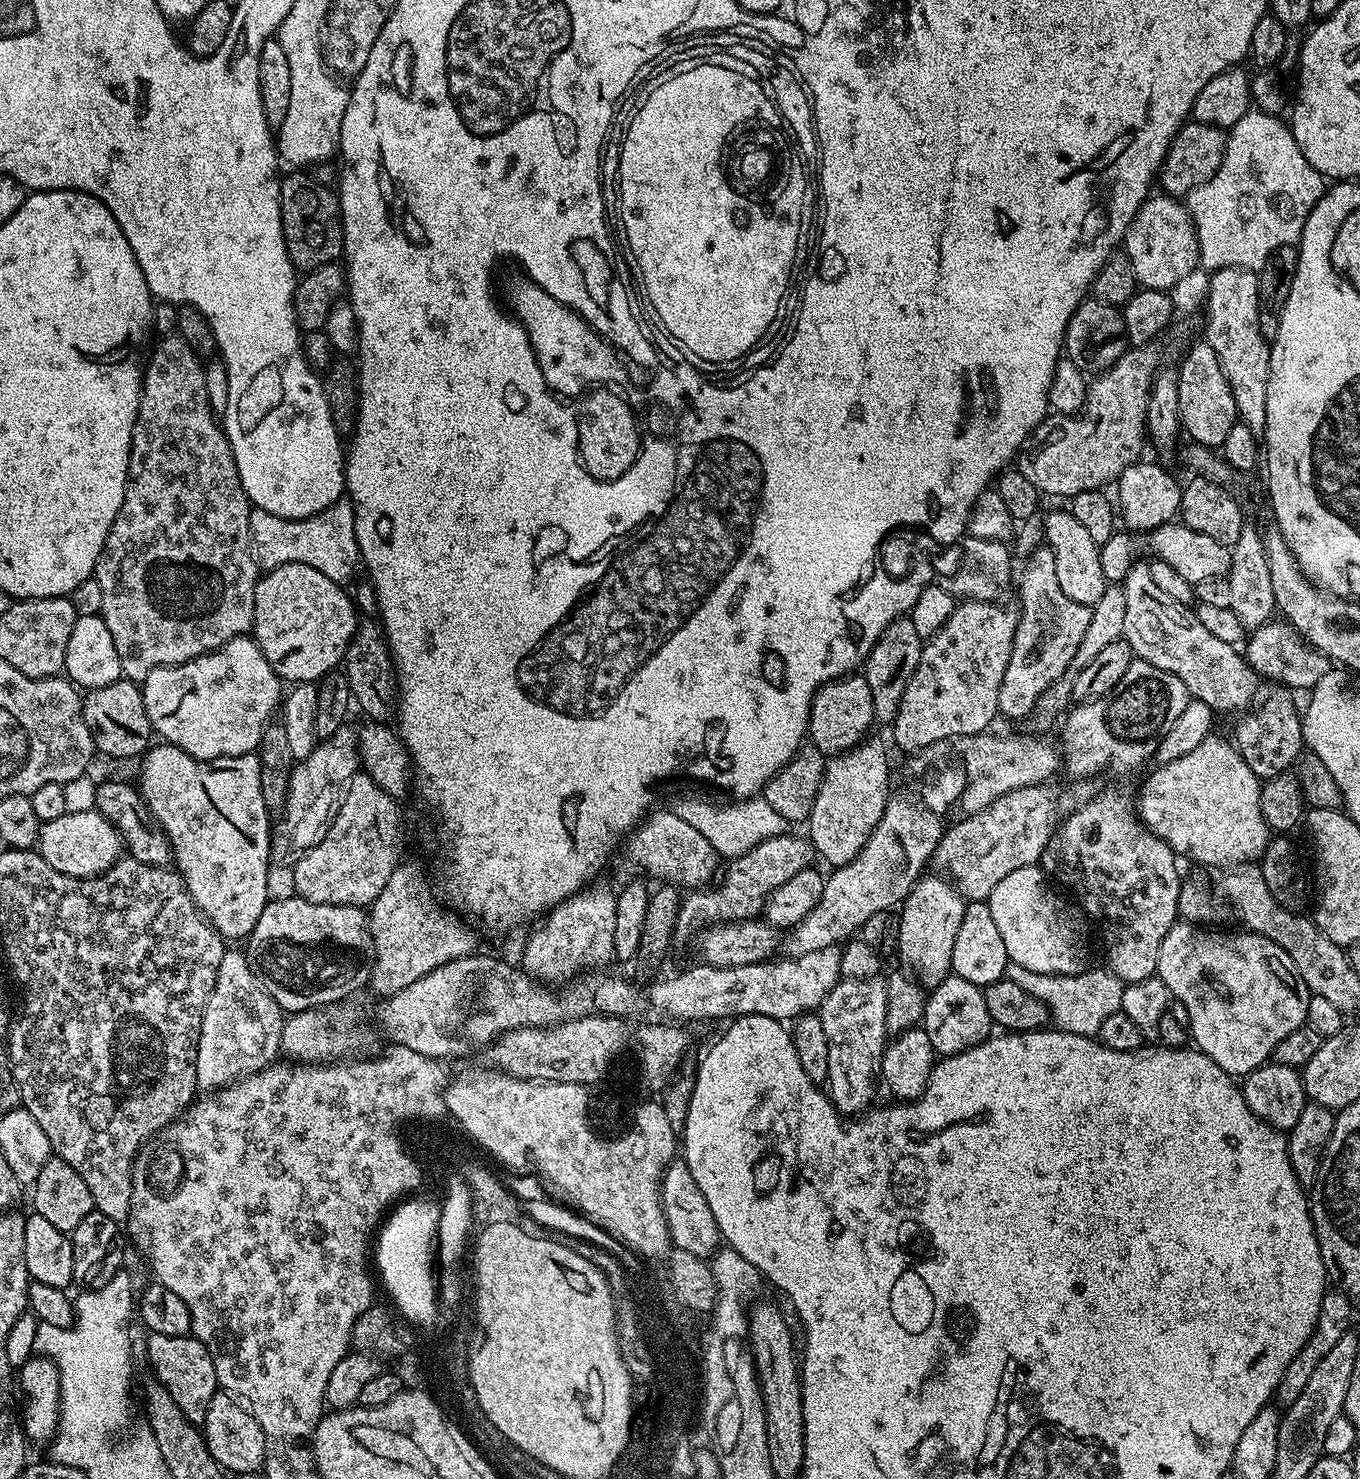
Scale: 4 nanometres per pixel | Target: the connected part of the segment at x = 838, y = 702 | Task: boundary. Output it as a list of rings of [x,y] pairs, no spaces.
[[[862,674],[841,676],[823,684],[817,690],[810,706],[807,739],[812,745],[825,754],[849,752],[855,744],[861,744],[869,735],[874,725],[874,702],[870,702],[870,686],[866,686],[866,678]]]

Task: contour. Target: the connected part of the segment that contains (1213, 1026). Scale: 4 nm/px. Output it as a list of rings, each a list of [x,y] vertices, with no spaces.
[[[1187,922],[1173,924],[1172,929],[1166,934],[1166,938],[1162,938],[1162,946],[1158,950],[1156,976],[1168,987],[1171,999],[1182,1002],[1182,1006],[1186,1006],[1186,1010],[1190,1013],[1188,1031],[1190,1033],[1191,1043],[1199,1051],[1205,1052],[1229,1076],[1233,1078],[1244,1078],[1249,1072],[1262,1067],[1272,1060],[1272,1051],[1278,1046],[1278,1042],[1282,1042],[1282,1038],[1286,1038],[1286,1034],[1294,1034],[1294,1030],[1305,1027],[1308,1019],[1308,997],[1310,993],[1306,982],[1302,982],[1302,978],[1294,966],[1294,961],[1290,959],[1290,954],[1286,954],[1286,950],[1282,950],[1282,946],[1270,942],[1270,938],[1259,936],[1256,932],[1249,932],[1247,930],[1239,930],[1240,932],[1220,931],[1224,930],[1213,930],[1208,926],[1189,924]]]

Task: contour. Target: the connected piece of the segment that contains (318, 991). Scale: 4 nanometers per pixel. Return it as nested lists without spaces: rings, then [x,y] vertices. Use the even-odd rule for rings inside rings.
[[[295,894],[284,896],[281,900],[276,898],[269,899],[267,906],[262,910],[262,918],[258,918],[254,930],[246,937],[246,955],[250,962],[250,970],[254,972],[254,978],[258,978],[258,982],[268,991],[270,998],[274,998],[274,1002],[278,1002],[278,1006],[283,1008],[285,1013],[304,1012],[308,1008],[322,1008],[325,1006],[336,1006],[347,998],[351,992],[356,992],[360,987],[367,985],[372,978],[372,964],[376,960],[374,954],[374,944],[372,935],[368,929],[368,913],[363,908],[355,908],[354,906],[334,906],[333,904],[319,904],[318,902],[310,902],[303,900],[302,897]]]

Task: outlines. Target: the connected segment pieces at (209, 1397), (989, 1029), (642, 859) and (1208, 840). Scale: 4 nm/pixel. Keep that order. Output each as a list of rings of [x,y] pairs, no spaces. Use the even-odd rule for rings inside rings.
[[[151,1334],[146,1340],[146,1360],[152,1363],[155,1379],[162,1382],[162,1386],[170,1392],[170,1398],[178,1404],[178,1410],[182,1410],[182,1414],[190,1420],[194,1425],[203,1425],[206,1418],[206,1410],[210,1406],[210,1402],[216,1397],[218,1385],[216,1383],[216,1371],[214,1370],[214,1362],[210,1358],[210,1354],[206,1350],[206,1346],[202,1346],[202,1342],[195,1336],[189,1334],[186,1336],[175,1336],[174,1334]]]
[[[949,974],[937,988],[927,993],[922,1026],[930,1037],[930,1046],[934,1046],[937,1057],[940,1058],[957,1056],[962,1050],[978,1046],[994,1032],[990,1010],[986,1010],[984,989],[954,974]]]
[[[649,811],[648,815],[631,829],[627,837],[628,852],[632,855],[633,862],[641,864],[650,875],[657,876],[665,885],[675,886],[680,890],[709,887],[721,871],[721,856],[695,826],[690,826],[690,822],[685,822],[683,818],[678,818],[676,811],[656,811]]]
[[[1210,734],[1202,742],[1198,742],[1198,746],[1194,746],[1194,750],[1190,750],[1190,754],[1182,754],[1182,758],[1174,758],[1174,762],[1166,762],[1165,764],[1153,767],[1153,772],[1144,780],[1144,789],[1140,792],[1140,800],[1135,801],[1134,807],[1143,820],[1144,825],[1154,833],[1158,838],[1162,838],[1176,853],[1177,857],[1184,858],[1189,856],[1196,864],[1228,864],[1227,866],[1239,866],[1249,862],[1259,861],[1260,856],[1266,850],[1270,839],[1270,829],[1263,817],[1262,808],[1260,806],[1260,789],[1262,781],[1257,776],[1256,771],[1250,766],[1246,766],[1246,762],[1236,751],[1231,743],[1228,744],[1224,740],[1219,740],[1216,734]]]

